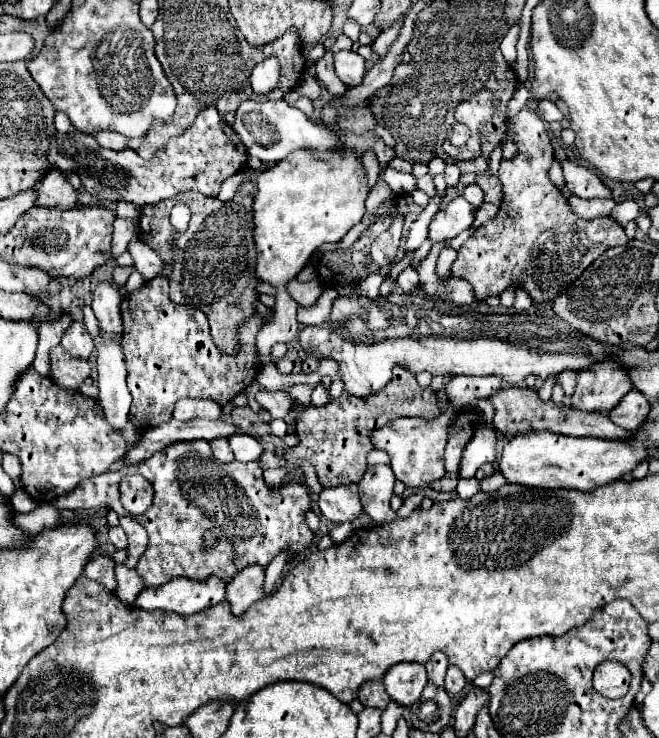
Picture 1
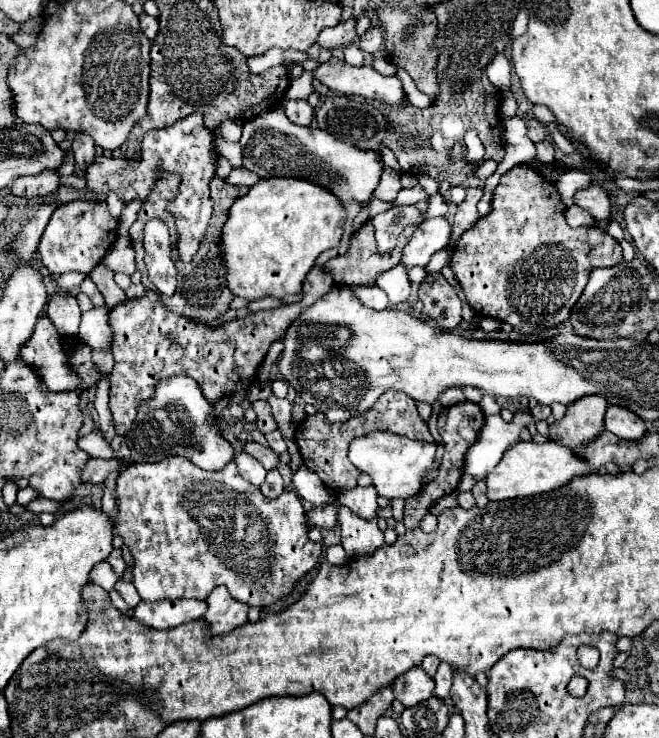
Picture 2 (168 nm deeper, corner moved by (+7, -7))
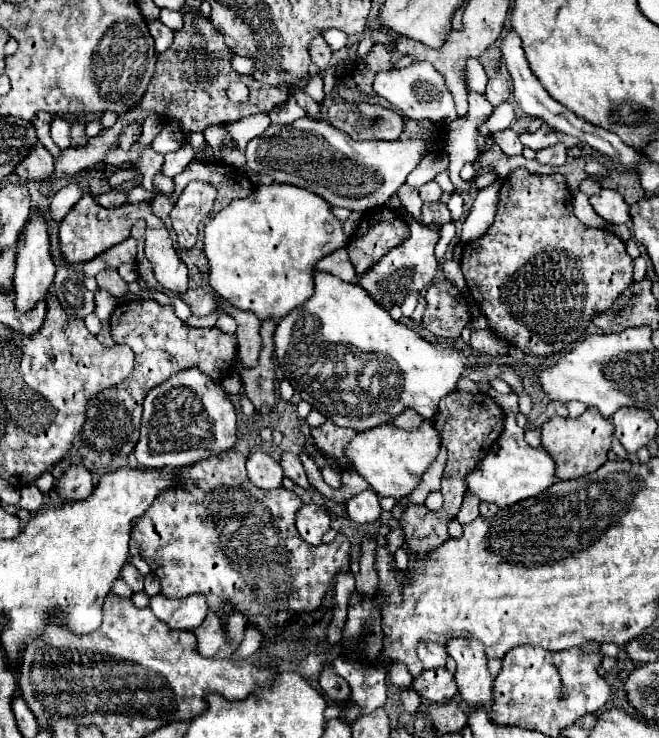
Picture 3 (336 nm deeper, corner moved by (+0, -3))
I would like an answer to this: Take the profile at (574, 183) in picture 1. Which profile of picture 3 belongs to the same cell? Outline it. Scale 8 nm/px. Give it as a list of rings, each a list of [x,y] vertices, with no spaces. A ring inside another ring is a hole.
[[[602,190],[600,194],[590,196],[590,204],[608,224],[628,224],[630,222],[630,206],[614,190]]]

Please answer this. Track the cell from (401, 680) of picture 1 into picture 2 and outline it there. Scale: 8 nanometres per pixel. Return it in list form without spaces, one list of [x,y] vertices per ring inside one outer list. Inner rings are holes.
[[[421,666],[397,676],[395,682],[391,684],[395,698],[405,708],[411,708],[411,706],[427,700],[429,696],[433,696],[433,686],[435,686],[433,678],[429,678]]]

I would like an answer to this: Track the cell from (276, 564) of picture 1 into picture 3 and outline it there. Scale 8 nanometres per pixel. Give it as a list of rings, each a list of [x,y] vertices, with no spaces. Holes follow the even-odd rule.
[[[248,626],[240,648],[234,652],[234,660],[240,662],[240,660],[244,660],[244,658],[250,658],[260,646],[262,646],[262,634],[260,634],[254,626]]]

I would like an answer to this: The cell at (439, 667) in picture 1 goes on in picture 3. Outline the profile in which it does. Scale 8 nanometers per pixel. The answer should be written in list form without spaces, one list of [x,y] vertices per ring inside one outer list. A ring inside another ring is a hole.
[[[420,642],[418,644],[418,658],[422,660],[424,668],[438,668],[446,664],[446,650],[442,644],[434,644],[434,642]]]

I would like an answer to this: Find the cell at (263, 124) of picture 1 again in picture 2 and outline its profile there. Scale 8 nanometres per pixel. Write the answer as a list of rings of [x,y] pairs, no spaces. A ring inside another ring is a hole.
[[[281,108],[263,112],[251,122],[245,122],[241,146],[243,168],[255,172],[259,178],[307,178],[311,182],[317,182],[319,186],[333,190],[333,194],[337,194],[343,202],[349,202],[351,198],[367,202],[383,170],[379,162],[379,152],[357,150],[355,146],[333,138],[325,130],[293,124]]]

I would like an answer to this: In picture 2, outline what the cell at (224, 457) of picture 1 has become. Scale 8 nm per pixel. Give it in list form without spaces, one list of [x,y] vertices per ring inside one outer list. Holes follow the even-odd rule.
[[[173,376],[157,384],[155,398],[141,406],[131,430],[117,450],[117,458],[127,458],[131,462],[159,462],[169,454],[187,456],[203,470],[221,470],[235,456],[233,446],[219,434],[213,406],[205,402],[197,382],[187,376]]]

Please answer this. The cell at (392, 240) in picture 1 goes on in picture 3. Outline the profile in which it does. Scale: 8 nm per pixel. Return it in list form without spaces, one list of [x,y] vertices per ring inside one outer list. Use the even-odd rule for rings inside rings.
[[[442,202],[424,204],[422,206],[422,222],[424,224],[438,224],[438,226],[442,226],[446,222],[452,222],[452,214],[446,208],[446,204],[442,204]]]

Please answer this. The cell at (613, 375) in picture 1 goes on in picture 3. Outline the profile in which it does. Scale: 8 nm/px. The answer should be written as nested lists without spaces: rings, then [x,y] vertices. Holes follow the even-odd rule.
[[[590,408],[586,414],[582,414],[576,420],[550,418],[540,430],[542,430],[542,436],[540,436],[542,448],[556,462],[556,476],[560,480],[574,480],[590,472],[596,472],[608,460],[606,454],[612,442],[612,422],[606,418],[600,418],[600,414],[596,414],[596,408]]]

